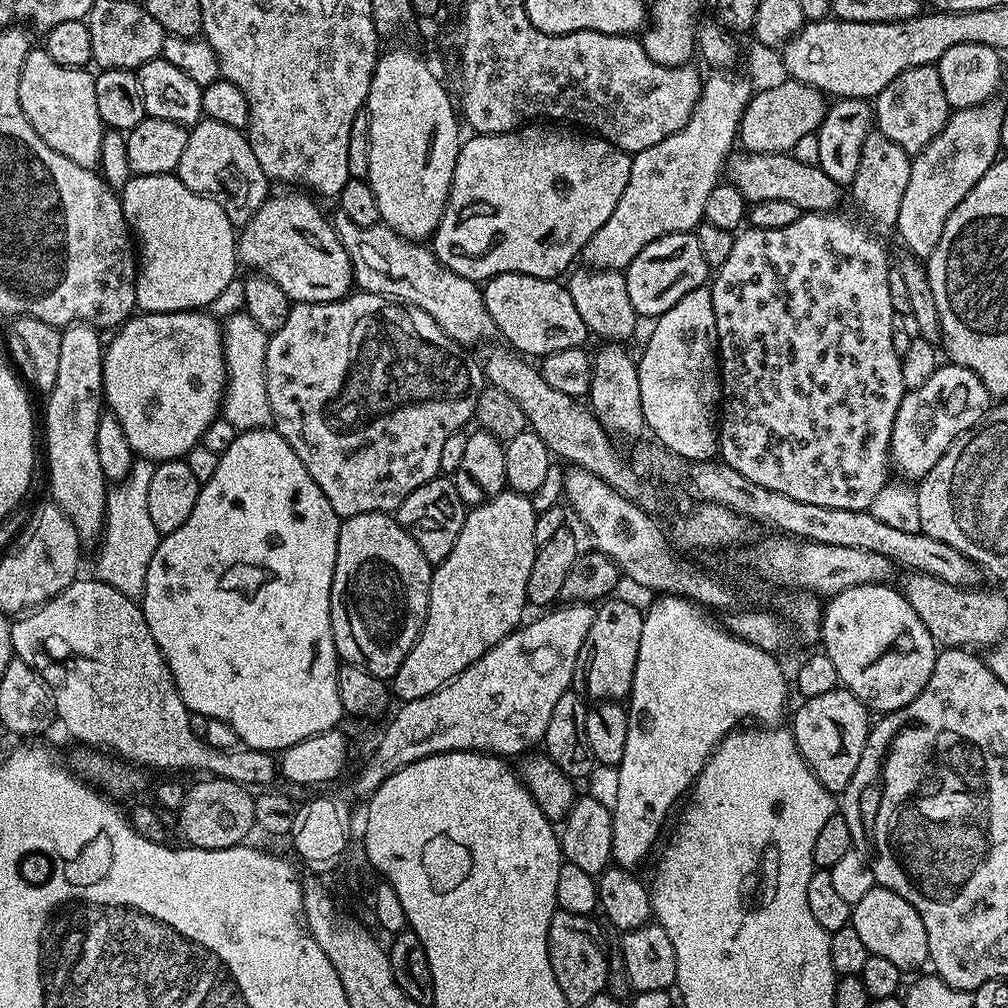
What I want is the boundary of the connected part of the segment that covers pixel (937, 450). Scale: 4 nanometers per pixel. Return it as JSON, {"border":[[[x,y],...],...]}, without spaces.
{"border":[[[948,362],[922,386],[905,391],[894,418],[890,438],[890,464],[904,476],[924,476],[946,454],[946,450],[963,432],[969,432],[984,419],[990,407],[986,386],[973,372]]]}

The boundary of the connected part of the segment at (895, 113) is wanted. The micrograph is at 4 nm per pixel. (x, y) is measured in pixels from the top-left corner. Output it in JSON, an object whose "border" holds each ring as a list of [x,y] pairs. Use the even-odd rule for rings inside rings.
{"border":[[[927,64],[908,68],[874,97],[874,124],[876,128],[880,127],[877,128],[879,135],[890,138],[890,142],[902,146],[902,150],[906,150],[909,154],[918,153],[925,148],[944,129],[949,115],[950,109],[946,102],[946,94],[942,91],[941,78],[938,76],[935,65]]]}

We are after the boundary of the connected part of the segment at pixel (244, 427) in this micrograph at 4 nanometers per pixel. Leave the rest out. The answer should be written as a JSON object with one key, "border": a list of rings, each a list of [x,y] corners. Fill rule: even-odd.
{"border":[[[237,310],[222,324],[224,334],[224,364],[228,367],[228,379],[224,386],[223,419],[228,420],[240,432],[251,432],[254,428],[267,428],[272,424],[270,398],[266,394],[266,346],[269,333],[263,332],[250,318],[250,314]]]}

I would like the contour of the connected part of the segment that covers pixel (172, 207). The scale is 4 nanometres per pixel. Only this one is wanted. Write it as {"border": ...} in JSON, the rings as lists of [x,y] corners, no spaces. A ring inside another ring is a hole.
{"border":[[[174,174],[166,176],[133,175],[132,179],[126,182],[126,186],[119,189],[118,195],[128,227],[135,234],[137,245],[139,247],[140,245],[142,246],[142,250],[140,249],[140,263],[136,274],[136,308],[147,314],[149,312],[193,311],[209,307],[208,304],[212,303],[231,284],[236,274],[236,268],[238,269],[238,238],[236,228],[230,222],[230,218],[226,218],[222,206],[218,206],[218,202],[214,202],[210,198],[200,196],[197,192],[191,192]]]}

